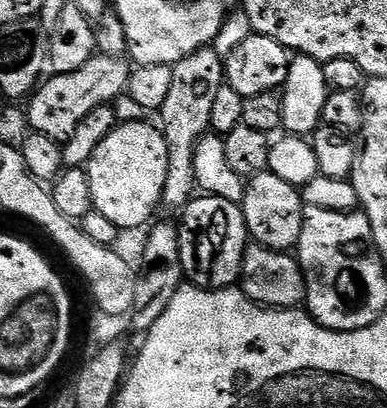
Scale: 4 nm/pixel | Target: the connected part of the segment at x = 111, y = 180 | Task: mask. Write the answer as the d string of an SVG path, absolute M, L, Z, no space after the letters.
M145 120L115 126L111 134L104 136L100 148L92 152L92 160L84 168L92 184L95 210L112 220L122 232L145 227L162 206L164 180L168 176L168 144L161 129L149 124Z

